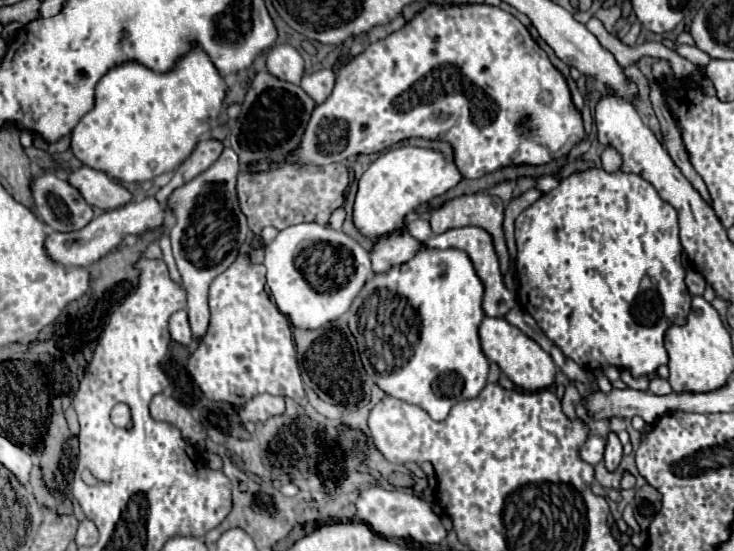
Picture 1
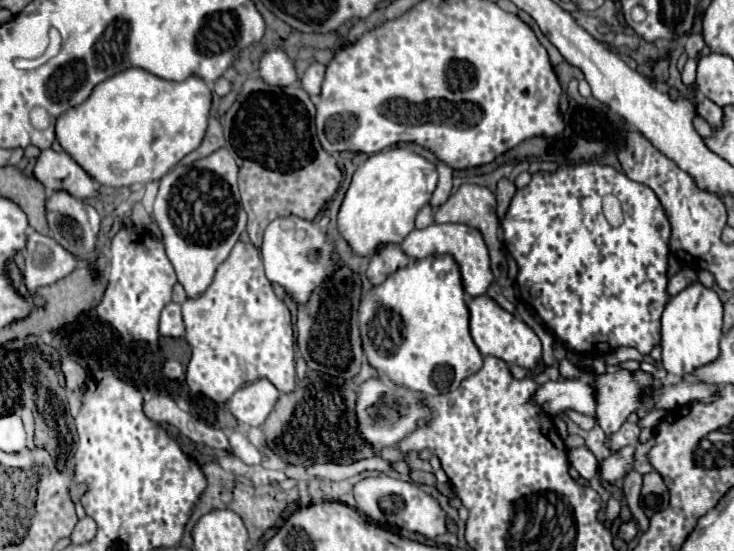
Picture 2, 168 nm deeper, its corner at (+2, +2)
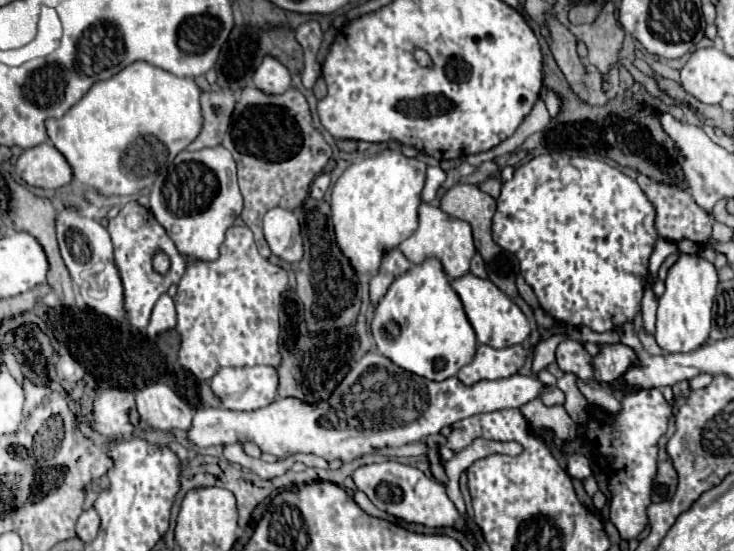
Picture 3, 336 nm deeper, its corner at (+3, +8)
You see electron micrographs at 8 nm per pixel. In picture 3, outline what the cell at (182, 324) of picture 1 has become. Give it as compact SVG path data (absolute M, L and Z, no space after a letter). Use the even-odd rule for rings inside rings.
M165 293L157 299L157 303L153 307L153 313L151 313L151 319L149 319L149 325L147 325L147 337L155 337L163 331L169 331L169 329L175 327L175 323L177 323L175 303Z

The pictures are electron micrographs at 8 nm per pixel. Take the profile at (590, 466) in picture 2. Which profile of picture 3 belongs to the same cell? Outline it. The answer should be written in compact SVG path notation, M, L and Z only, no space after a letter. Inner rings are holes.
M571 455L567 459L567 475L579 481L585 481L591 475L591 465L585 455Z

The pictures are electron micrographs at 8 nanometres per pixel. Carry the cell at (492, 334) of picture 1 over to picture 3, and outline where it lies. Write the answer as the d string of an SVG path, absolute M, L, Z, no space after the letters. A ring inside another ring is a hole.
M465 273L463 277L451 281L451 285L463 301L465 313L475 329L479 343L485 343L491 347L509 347L515 343L523 343L529 337L531 325L527 317L495 283L491 283L489 279L479 279L473 273Z

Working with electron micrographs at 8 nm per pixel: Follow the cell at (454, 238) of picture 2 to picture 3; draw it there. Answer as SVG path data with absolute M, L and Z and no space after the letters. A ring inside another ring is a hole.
M421 203L419 207L419 227L417 231L405 239L399 249L403 251L403 255L413 263L419 265L429 257L435 257L441 261L445 275L449 275L449 279L457 279L465 273L469 273L469 261L475 255L475 245L473 245L473 235L471 235L471 227L469 223L451 217L447 213L443 213L439 207L431 205L431 203Z

